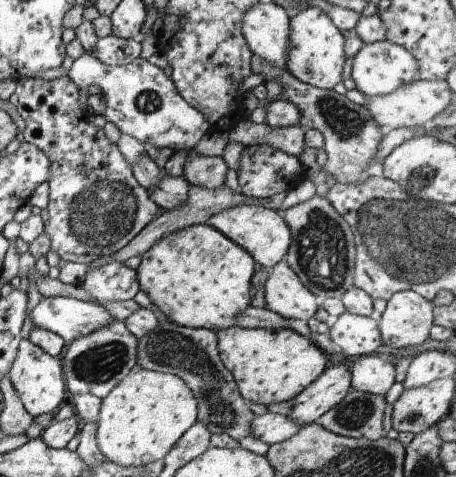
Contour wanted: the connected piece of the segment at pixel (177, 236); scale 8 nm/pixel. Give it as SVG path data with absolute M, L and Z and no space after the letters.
M208 223L195 224L167 237L161 237L143 255L136 270L141 290L145 291L153 305L173 323L187 328L205 328L214 332L233 326L237 315L251 304L251 277L255 273L255 260L245 249L225 237Z

